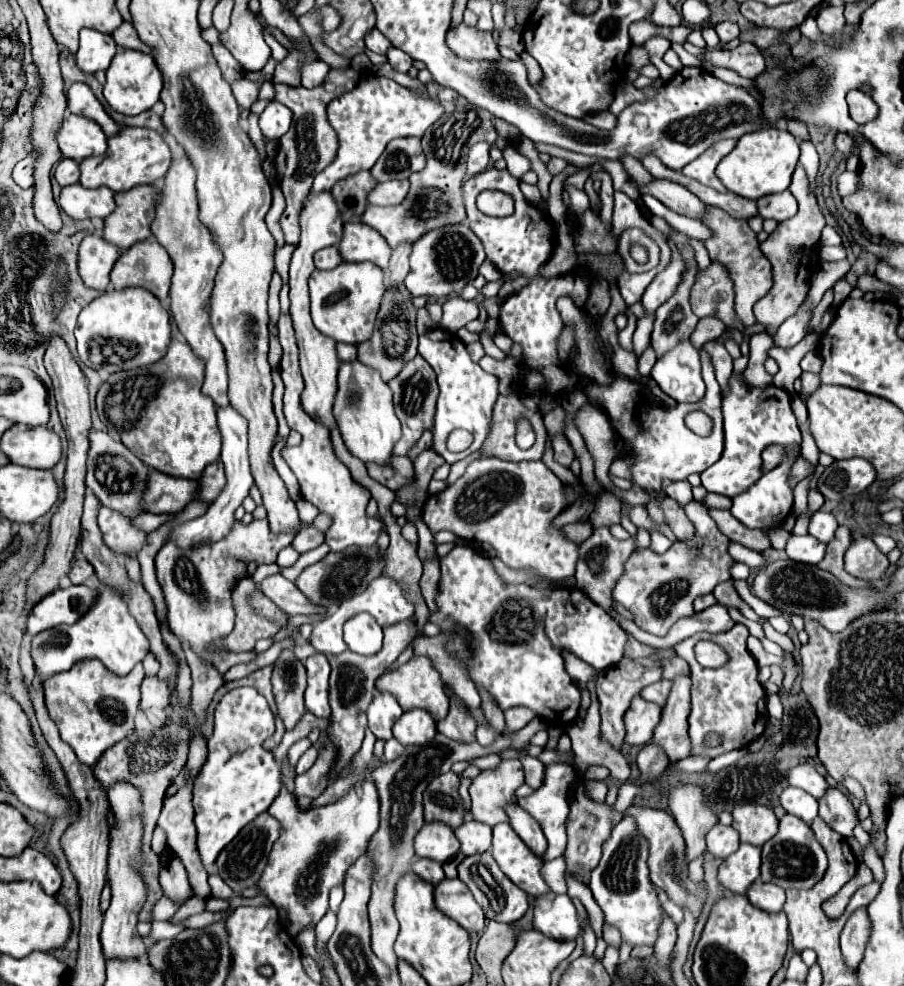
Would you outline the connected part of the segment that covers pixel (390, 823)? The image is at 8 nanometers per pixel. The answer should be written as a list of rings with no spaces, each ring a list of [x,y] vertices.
[[[536,716],[523,729],[512,736],[498,736],[492,746],[484,748],[478,742],[474,744],[460,744],[454,740],[448,740],[442,734],[436,734],[428,744],[422,746],[406,746],[402,756],[394,762],[382,762],[372,770],[372,778],[376,782],[378,794],[380,794],[380,828],[372,836],[368,844],[368,852],[372,862],[376,864],[376,874],[374,874],[374,884],[372,884],[372,898],[368,904],[370,912],[370,926],[372,926],[372,952],[390,968],[396,970],[398,958],[392,950],[396,936],[398,936],[398,920],[394,916],[394,888],[396,882],[402,874],[410,870],[410,858],[414,856],[414,836],[418,830],[424,826],[424,816],[422,816],[422,792],[426,786],[438,778],[440,774],[446,774],[454,762],[460,760],[474,760],[480,756],[488,754],[502,754],[508,748],[521,749],[530,743],[530,739],[539,730],[547,728],[545,721]]]

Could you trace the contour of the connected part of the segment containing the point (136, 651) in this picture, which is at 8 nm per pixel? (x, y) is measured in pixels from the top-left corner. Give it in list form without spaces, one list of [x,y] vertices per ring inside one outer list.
[[[102,586],[98,592],[100,594],[96,598],[96,604],[76,624],[58,626],[58,630],[46,630],[32,638],[32,660],[36,672],[42,678],[70,670],[76,662],[88,658],[96,658],[110,672],[118,676],[126,676],[138,662],[146,658],[150,650],[148,638],[142,634],[138,622],[128,614],[126,602],[118,596],[118,592],[110,590],[108,586]]]

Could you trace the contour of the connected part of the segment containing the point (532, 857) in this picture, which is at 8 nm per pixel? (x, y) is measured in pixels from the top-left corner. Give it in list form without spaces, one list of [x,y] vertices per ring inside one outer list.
[[[496,824],[492,838],[492,856],[500,870],[526,894],[548,894],[550,888],[542,880],[542,860],[520,840],[510,824]]]

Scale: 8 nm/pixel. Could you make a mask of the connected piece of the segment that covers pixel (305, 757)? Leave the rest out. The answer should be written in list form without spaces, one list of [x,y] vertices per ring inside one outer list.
[[[314,746],[308,748],[308,750],[300,756],[300,760],[298,760],[298,764],[296,764],[296,774],[304,774],[304,772],[314,764],[316,756],[318,756],[318,750],[316,750]]]

